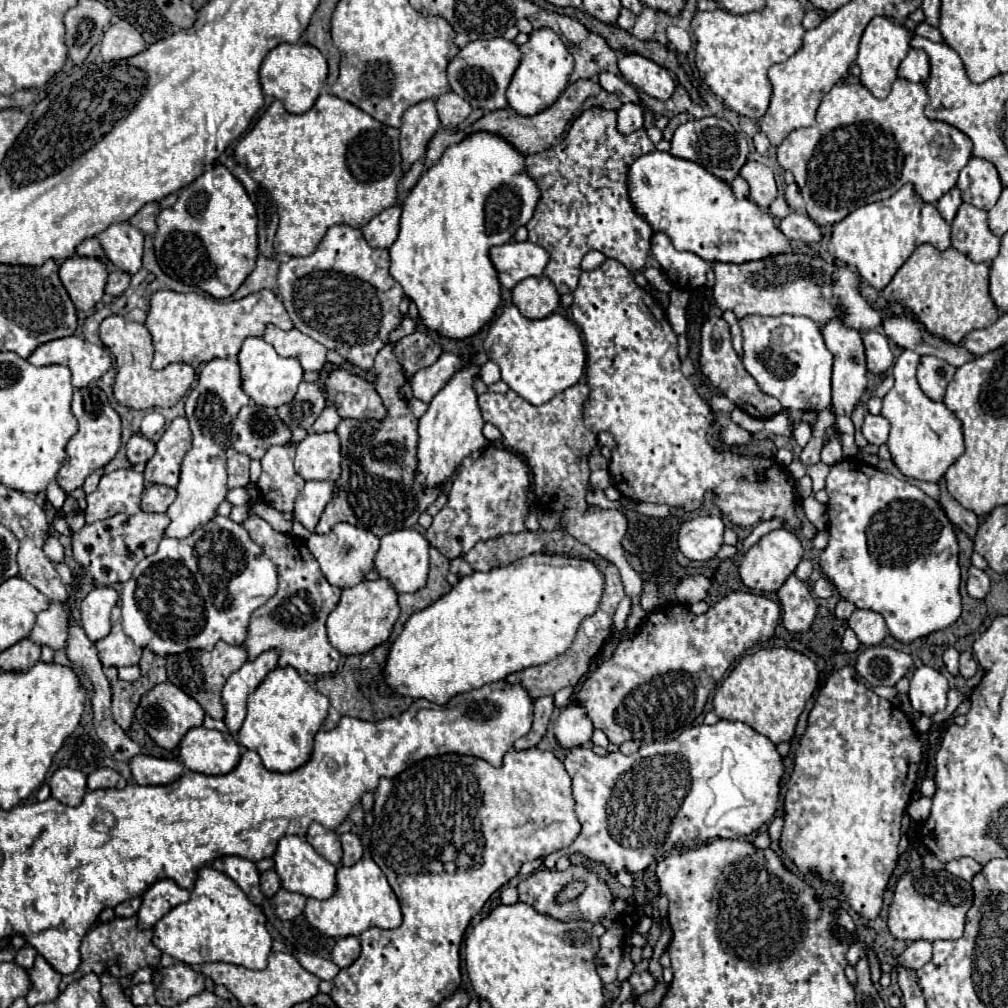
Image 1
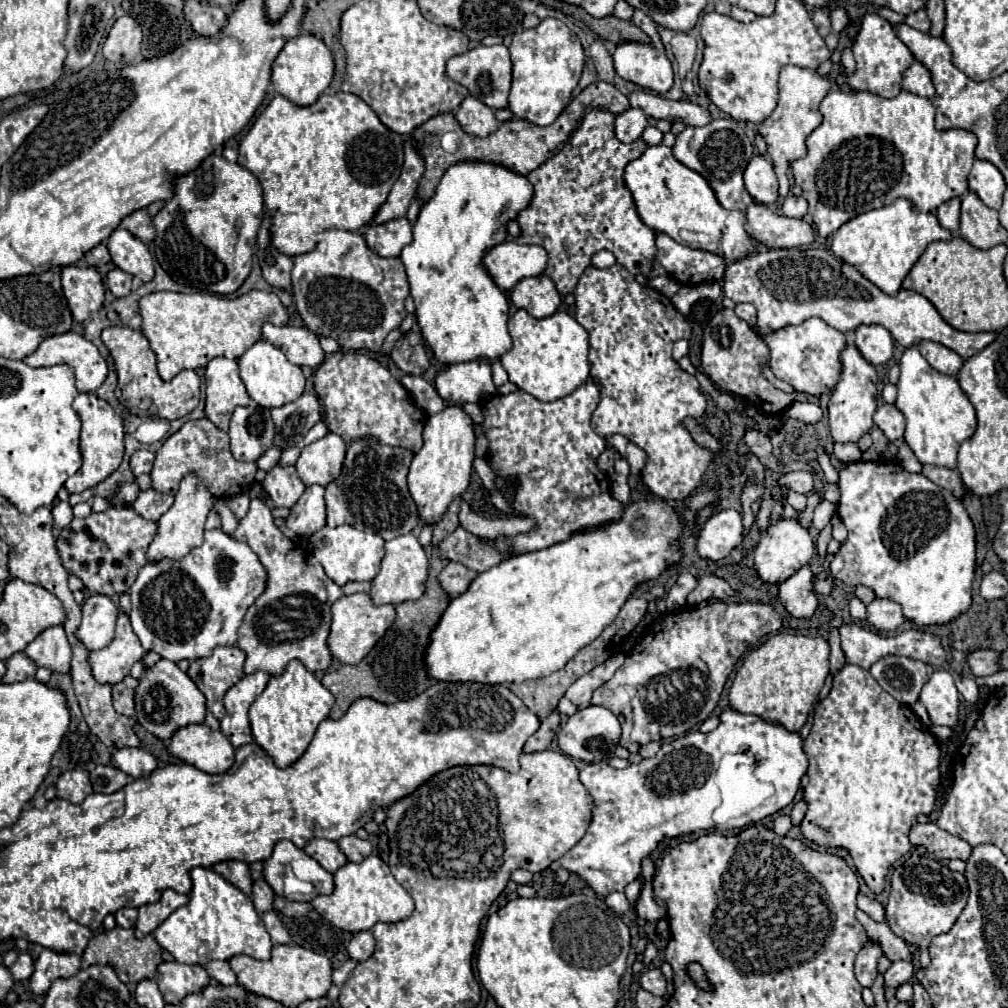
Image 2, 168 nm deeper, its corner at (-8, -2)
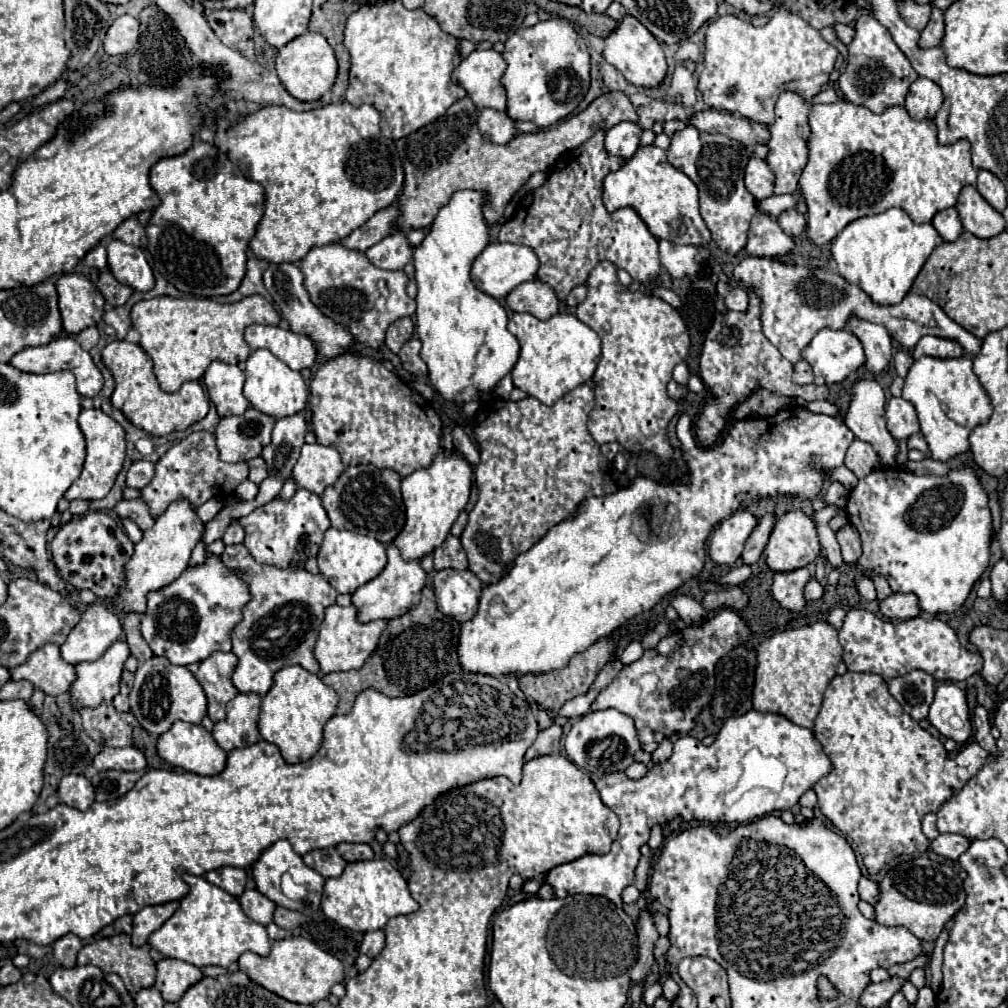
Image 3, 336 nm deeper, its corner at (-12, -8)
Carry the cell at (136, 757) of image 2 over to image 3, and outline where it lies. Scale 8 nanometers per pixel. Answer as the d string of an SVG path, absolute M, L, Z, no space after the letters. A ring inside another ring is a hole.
M103 748L93 766L97 770L125 770L125 772L145 772L147 760L139 748Z

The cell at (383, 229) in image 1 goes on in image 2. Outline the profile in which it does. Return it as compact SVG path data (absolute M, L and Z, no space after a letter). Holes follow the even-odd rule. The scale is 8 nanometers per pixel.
M397 218L379 226L369 226L365 232L365 240L369 248L383 258L399 256L403 246L407 246L413 238L411 228L413 226L407 218Z

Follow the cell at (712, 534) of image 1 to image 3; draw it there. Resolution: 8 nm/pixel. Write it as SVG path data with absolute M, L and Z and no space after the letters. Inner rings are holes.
M739 510L729 518L725 518L711 532L711 538L709 538L711 560L717 564L733 566L741 558L745 542L755 526L757 526L757 518L747 510Z

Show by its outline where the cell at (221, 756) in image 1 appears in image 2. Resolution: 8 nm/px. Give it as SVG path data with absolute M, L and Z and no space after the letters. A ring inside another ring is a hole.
M189 724L179 728L167 744L167 752L207 774L223 774L235 762L235 748L207 724Z

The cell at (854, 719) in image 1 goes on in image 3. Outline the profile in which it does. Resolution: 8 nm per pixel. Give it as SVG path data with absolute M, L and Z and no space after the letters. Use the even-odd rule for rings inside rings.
M847 672L843 676L835 676L825 690L823 708L815 720L813 732L833 764L833 770L813 786L819 798L819 810L837 830L857 844L863 864L871 876L881 872L889 860L901 854L927 850L931 842L921 832L923 816L939 812L941 806L951 800L987 760L987 750L979 744L969 744L955 758L949 758L941 740L923 730L919 722L915 722L903 706L899 706L899 702L889 694L885 680L877 674Z

